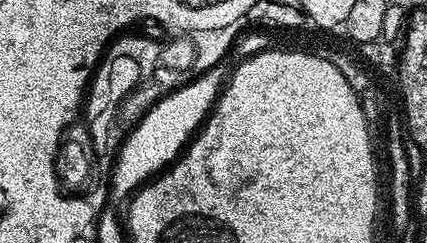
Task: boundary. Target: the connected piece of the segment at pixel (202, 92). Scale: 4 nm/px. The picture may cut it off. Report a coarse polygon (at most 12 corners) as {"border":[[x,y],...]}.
{"border":[[224,66],[159,100],[128,133],[111,172],[130,198],[184,152],[212,112]]}

